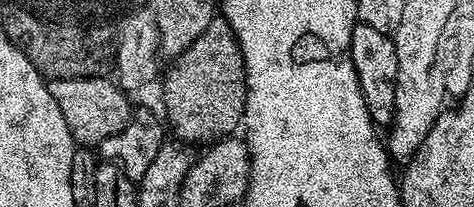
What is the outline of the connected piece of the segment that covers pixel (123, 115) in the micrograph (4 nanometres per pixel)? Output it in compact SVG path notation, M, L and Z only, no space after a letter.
M112 78L50 79L49 92L55 97L74 140L81 145L100 145L107 137L115 137L130 121L130 96Z

